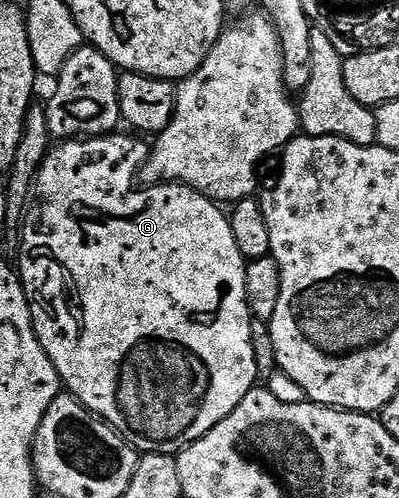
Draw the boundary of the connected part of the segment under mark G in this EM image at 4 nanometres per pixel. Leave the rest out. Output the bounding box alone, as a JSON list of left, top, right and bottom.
[19,131,259,455]

